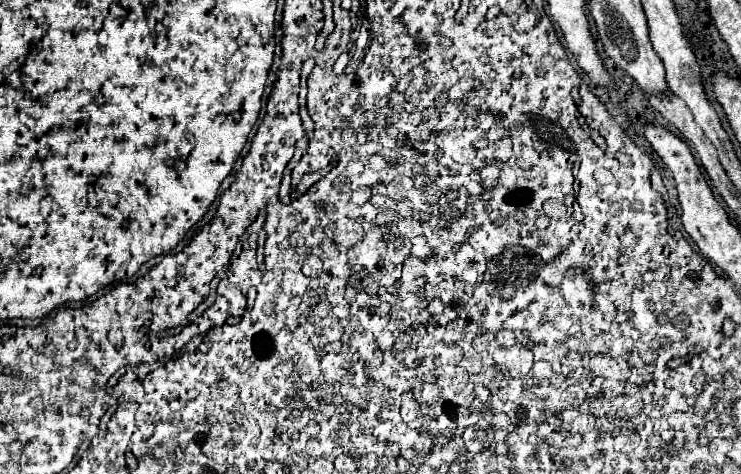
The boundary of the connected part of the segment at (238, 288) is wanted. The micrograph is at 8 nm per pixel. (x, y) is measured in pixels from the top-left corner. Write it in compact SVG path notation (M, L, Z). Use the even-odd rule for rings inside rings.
M243 248L241 254L233 260L231 263L231 268L227 271L227 276L222 276L220 284L217 288L217 297L215 303L206 310L202 316L198 317L194 323L188 322L188 324L181 324L182 331L177 337L165 337L161 338L157 336L151 336L149 338L150 346L152 348L152 352L158 353L160 350L164 350L165 353L163 356L173 356L181 348L189 342L195 335L203 335L209 331L209 328L213 328L213 326L218 326L219 324L223 324L223 321L230 316L240 317L246 309L246 294L250 287L257 285L257 282L261 280L261 272L257 267L256 262L256 250Z

